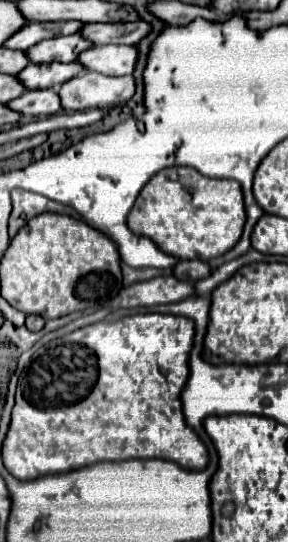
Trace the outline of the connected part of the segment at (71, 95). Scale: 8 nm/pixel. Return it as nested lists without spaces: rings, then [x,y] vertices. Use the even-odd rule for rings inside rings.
[[[83,72],[79,78],[71,78],[59,90],[61,102],[65,110],[89,110],[89,108],[103,108],[115,102],[127,102],[135,94],[135,78],[133,76],[105,76],[99,72]]]

